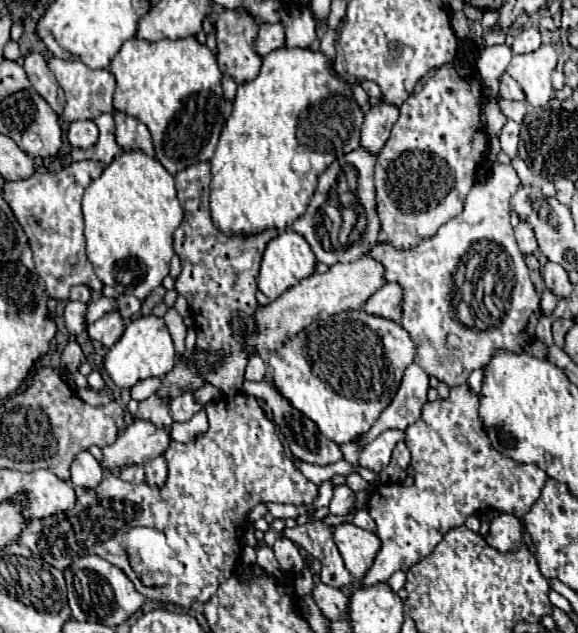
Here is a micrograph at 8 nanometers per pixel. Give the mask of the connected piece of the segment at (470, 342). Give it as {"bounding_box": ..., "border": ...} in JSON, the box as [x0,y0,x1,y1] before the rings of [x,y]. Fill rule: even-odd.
{"bounding_box":[370,164,542,388],"border":[[[492,164],[492,174],[484,184],[476,184],[468,198],[464,212],[450,222],[446,222],[436,236],[420,240],[416,248],[398,250],[388,242],[380,242],[372,248],[370,256],[384,266],[384,280],[396,282],[402,288],[402,320],[400,324],[408,330],[416,344],[416,362],[428,374],[444,380],[450,388],[460,386],[468,376],[488,364],[492,352],[510,350],[520,354],[522,348],[534,340],[534,328],[542,316],[540,296],[528,276],[528,266],[524,254],[518,250],[514,230],[510,226],[510,198],[520,188],[520,178],[510,164]],[[458,310],[464,310],[464,322],[458,316]],[[456,334],[462,340],[460,348],[450,348],[446,338]]]}

